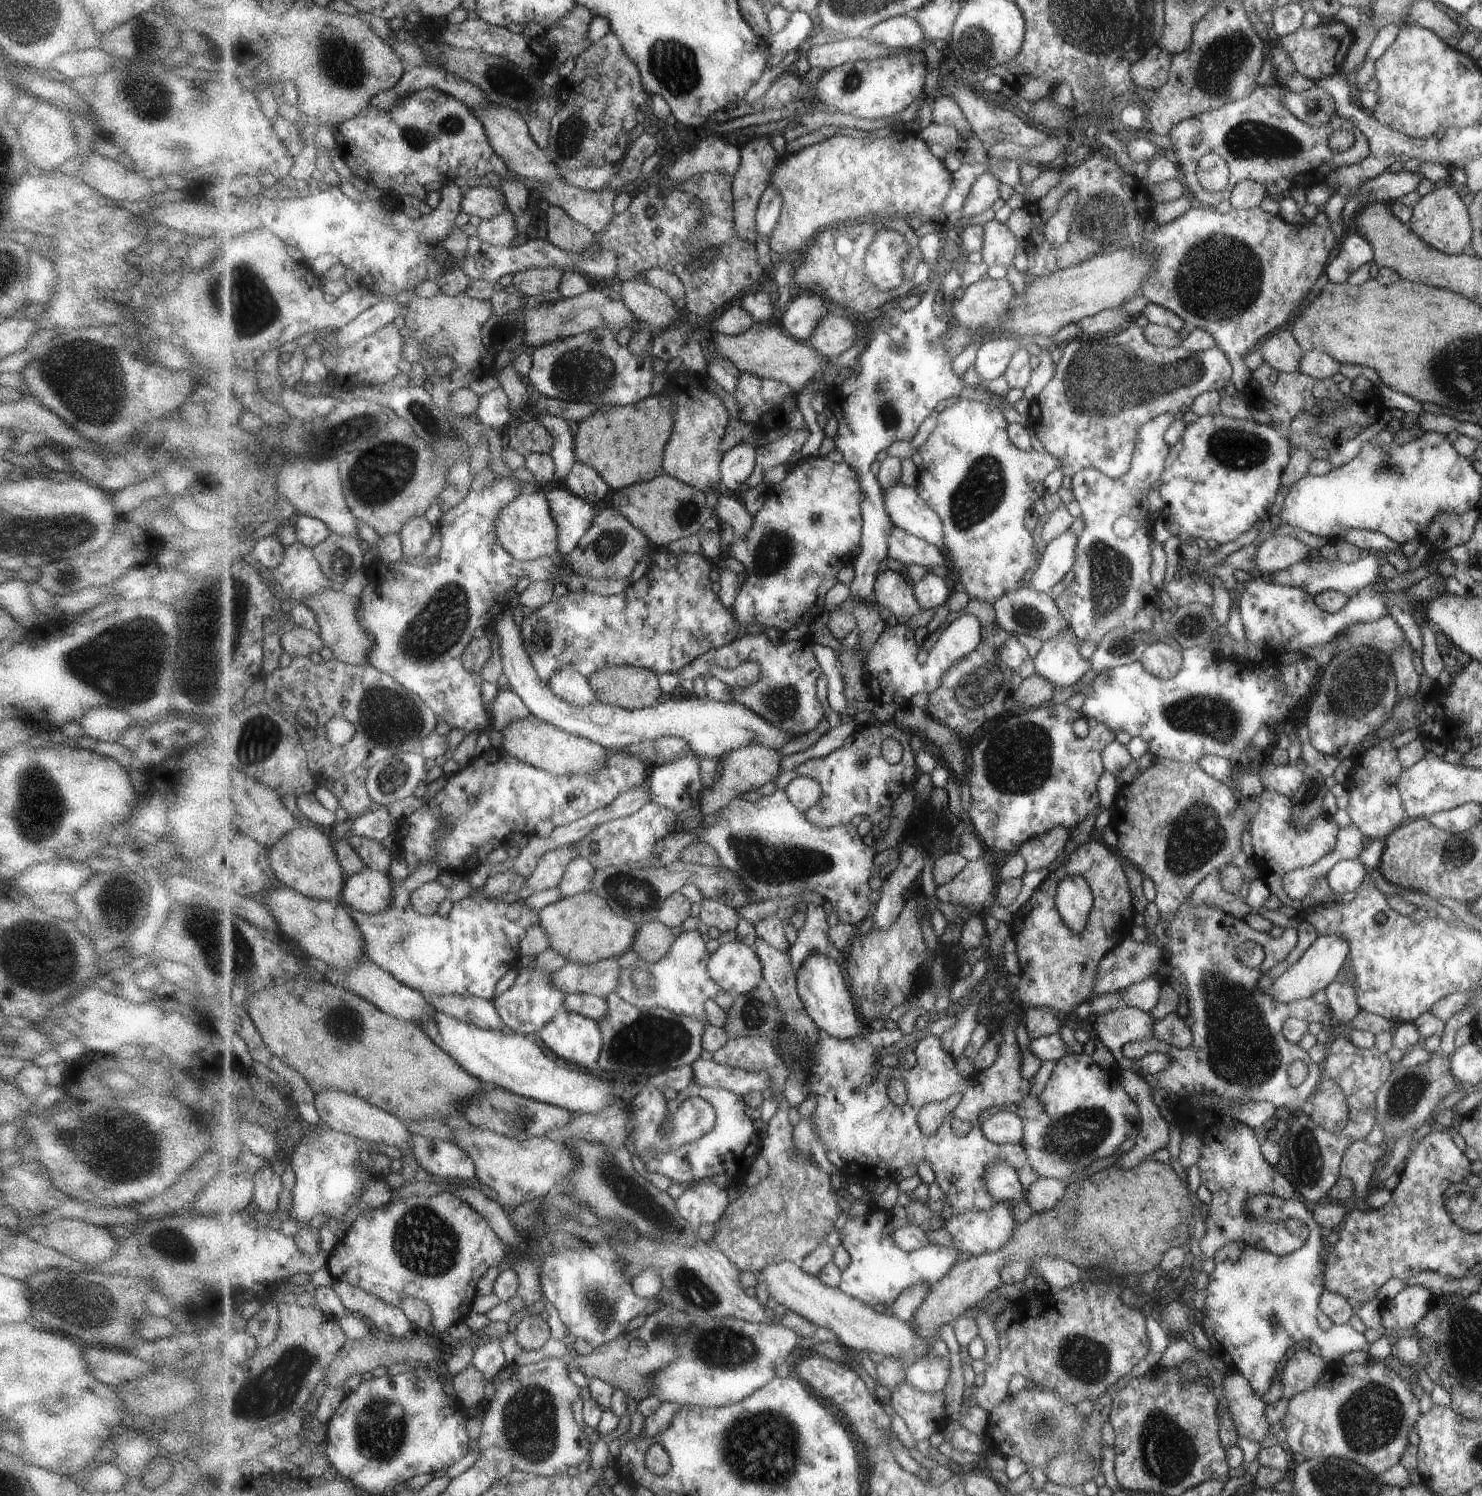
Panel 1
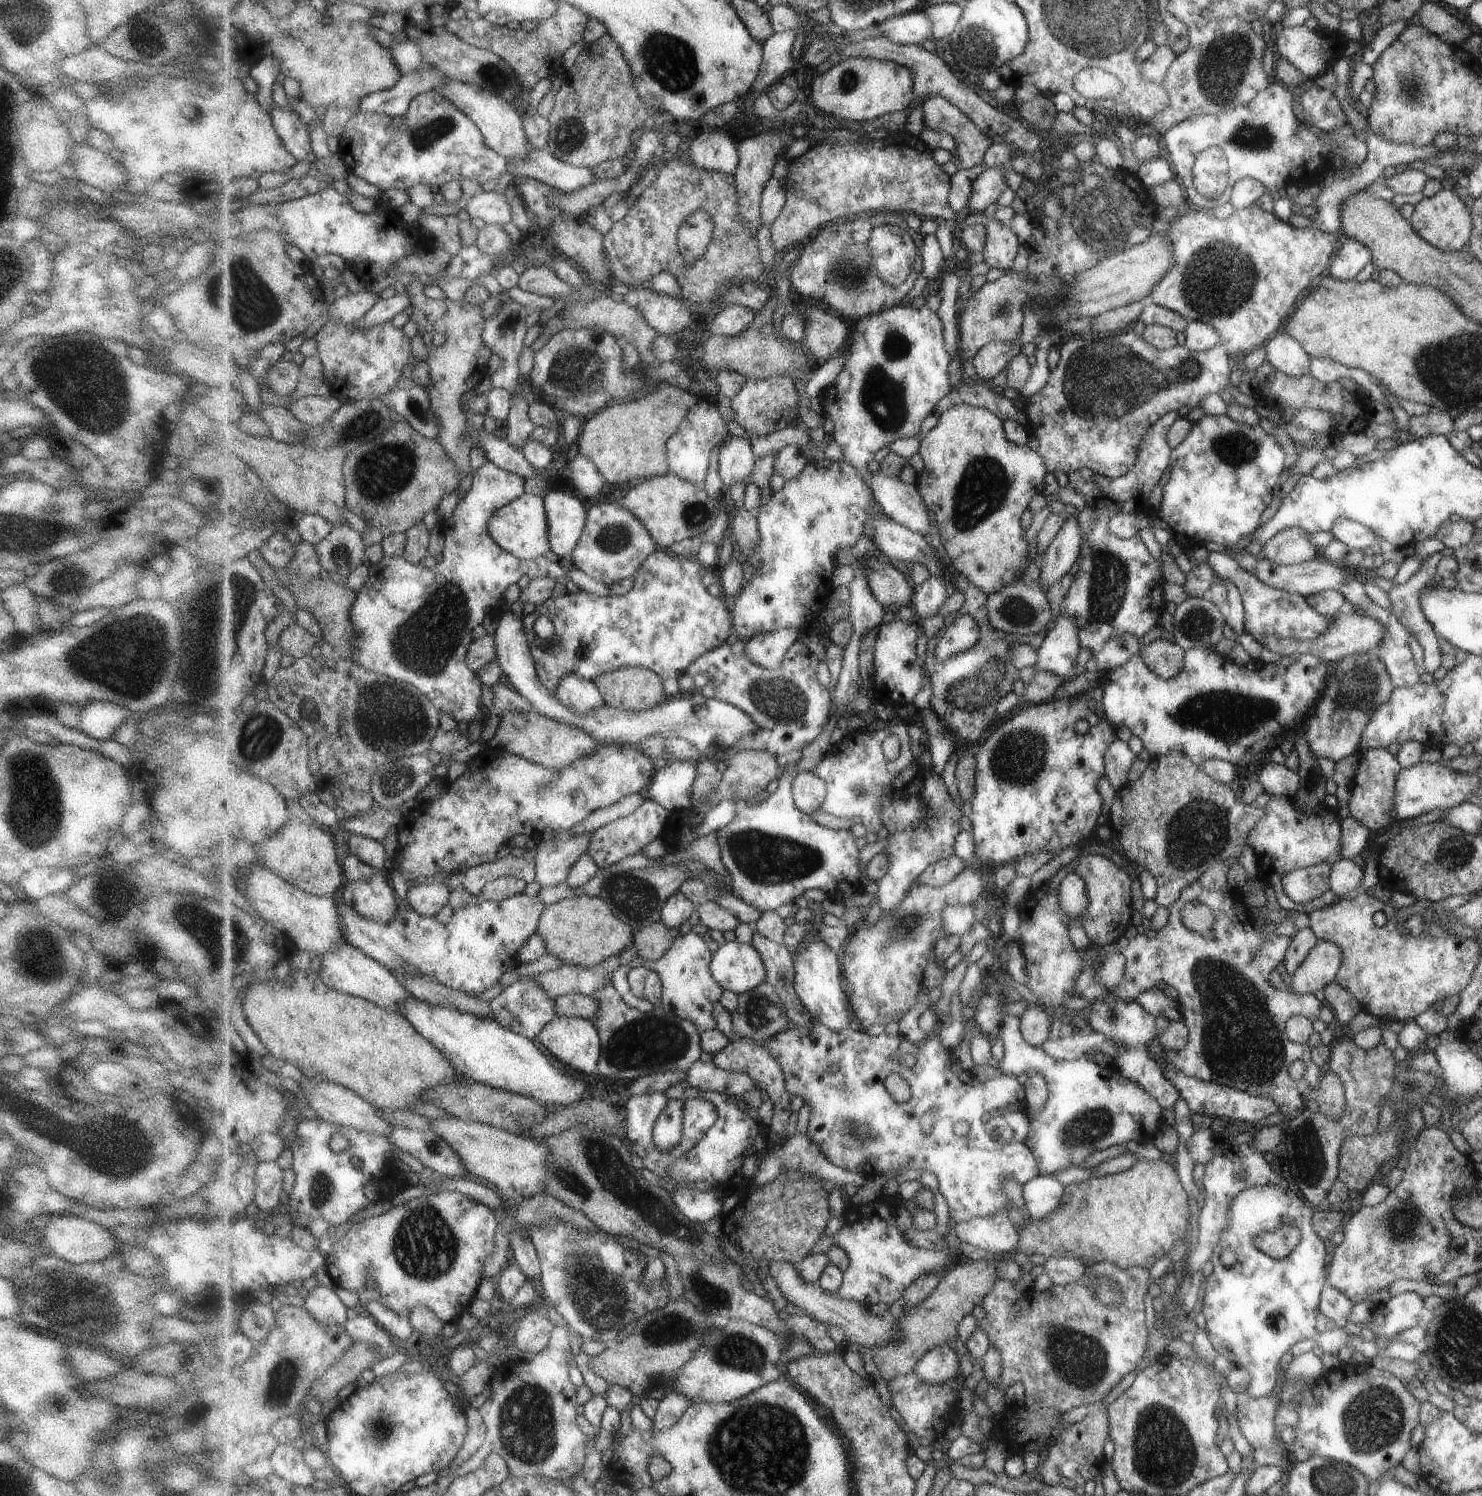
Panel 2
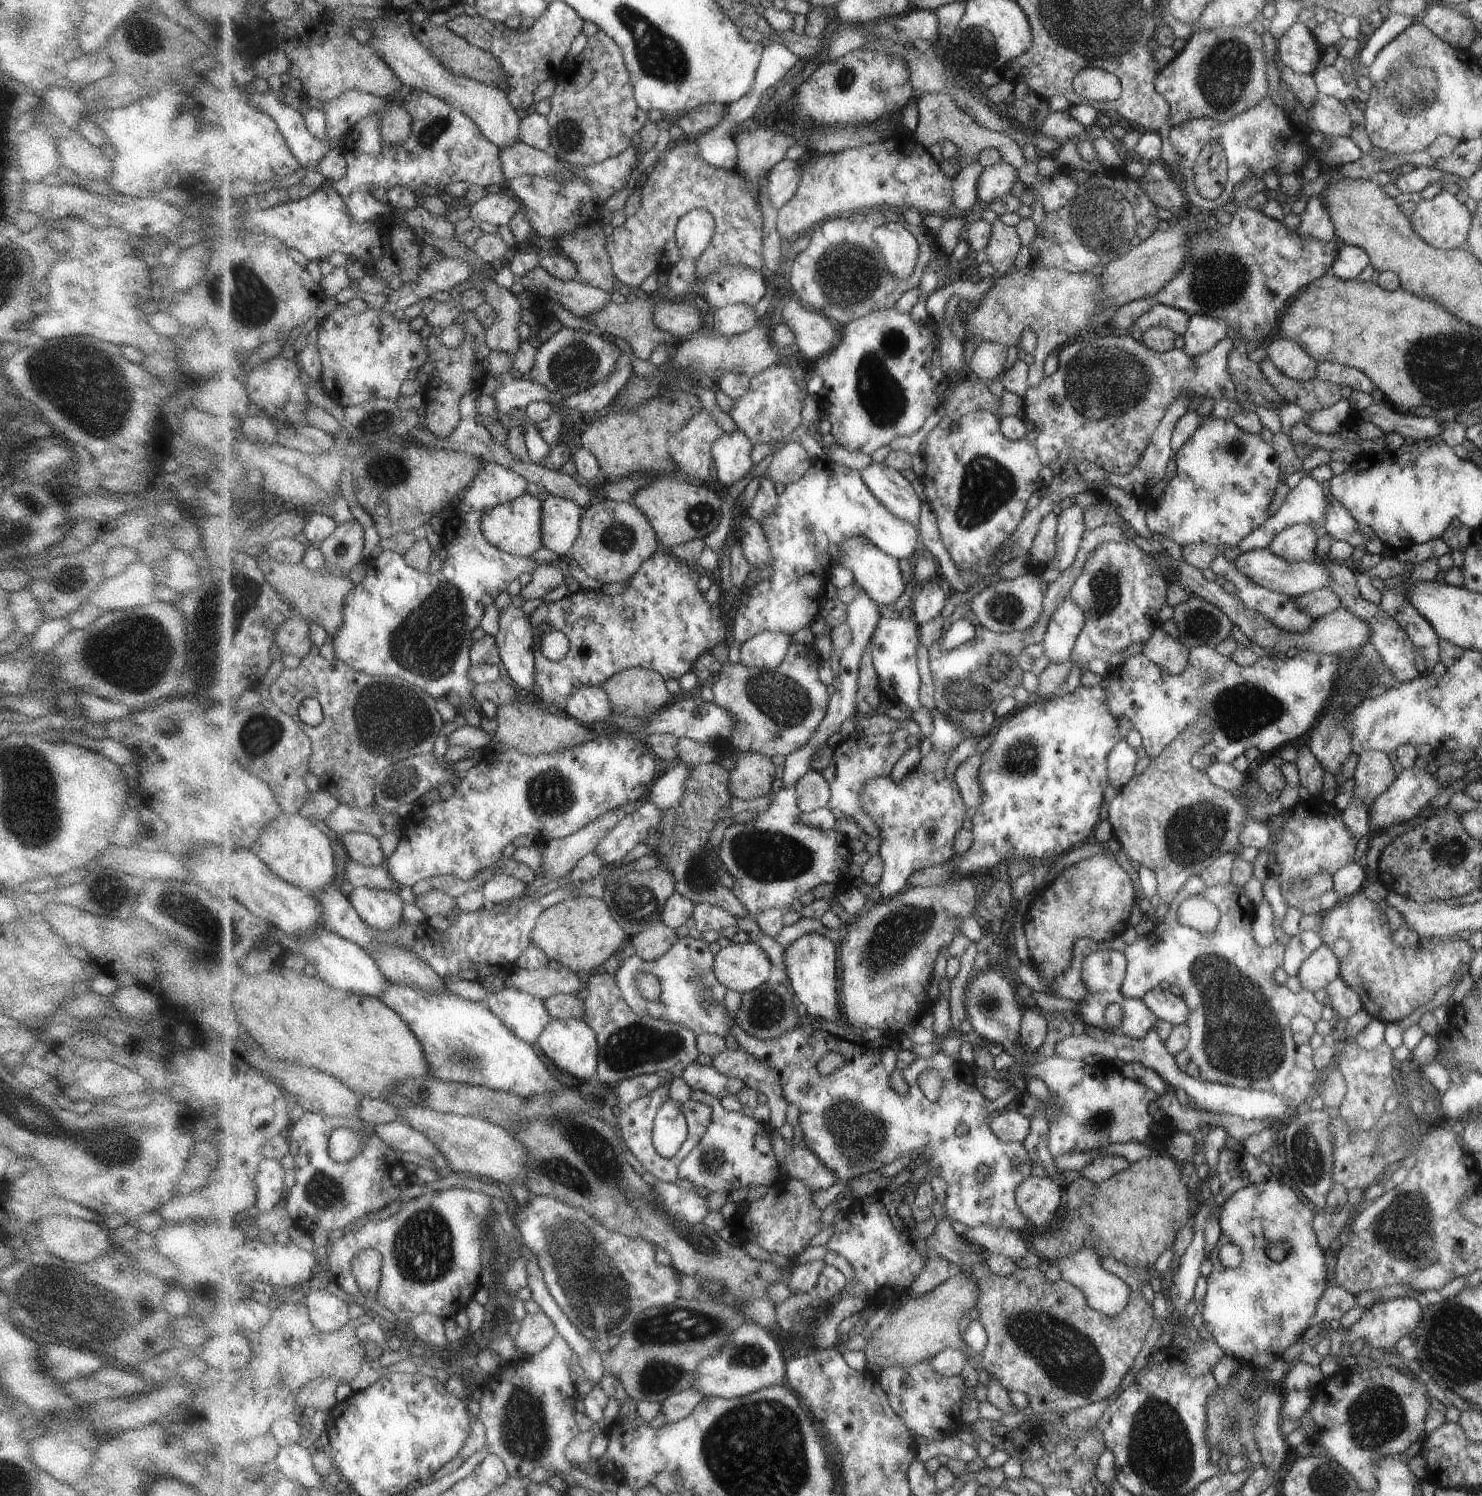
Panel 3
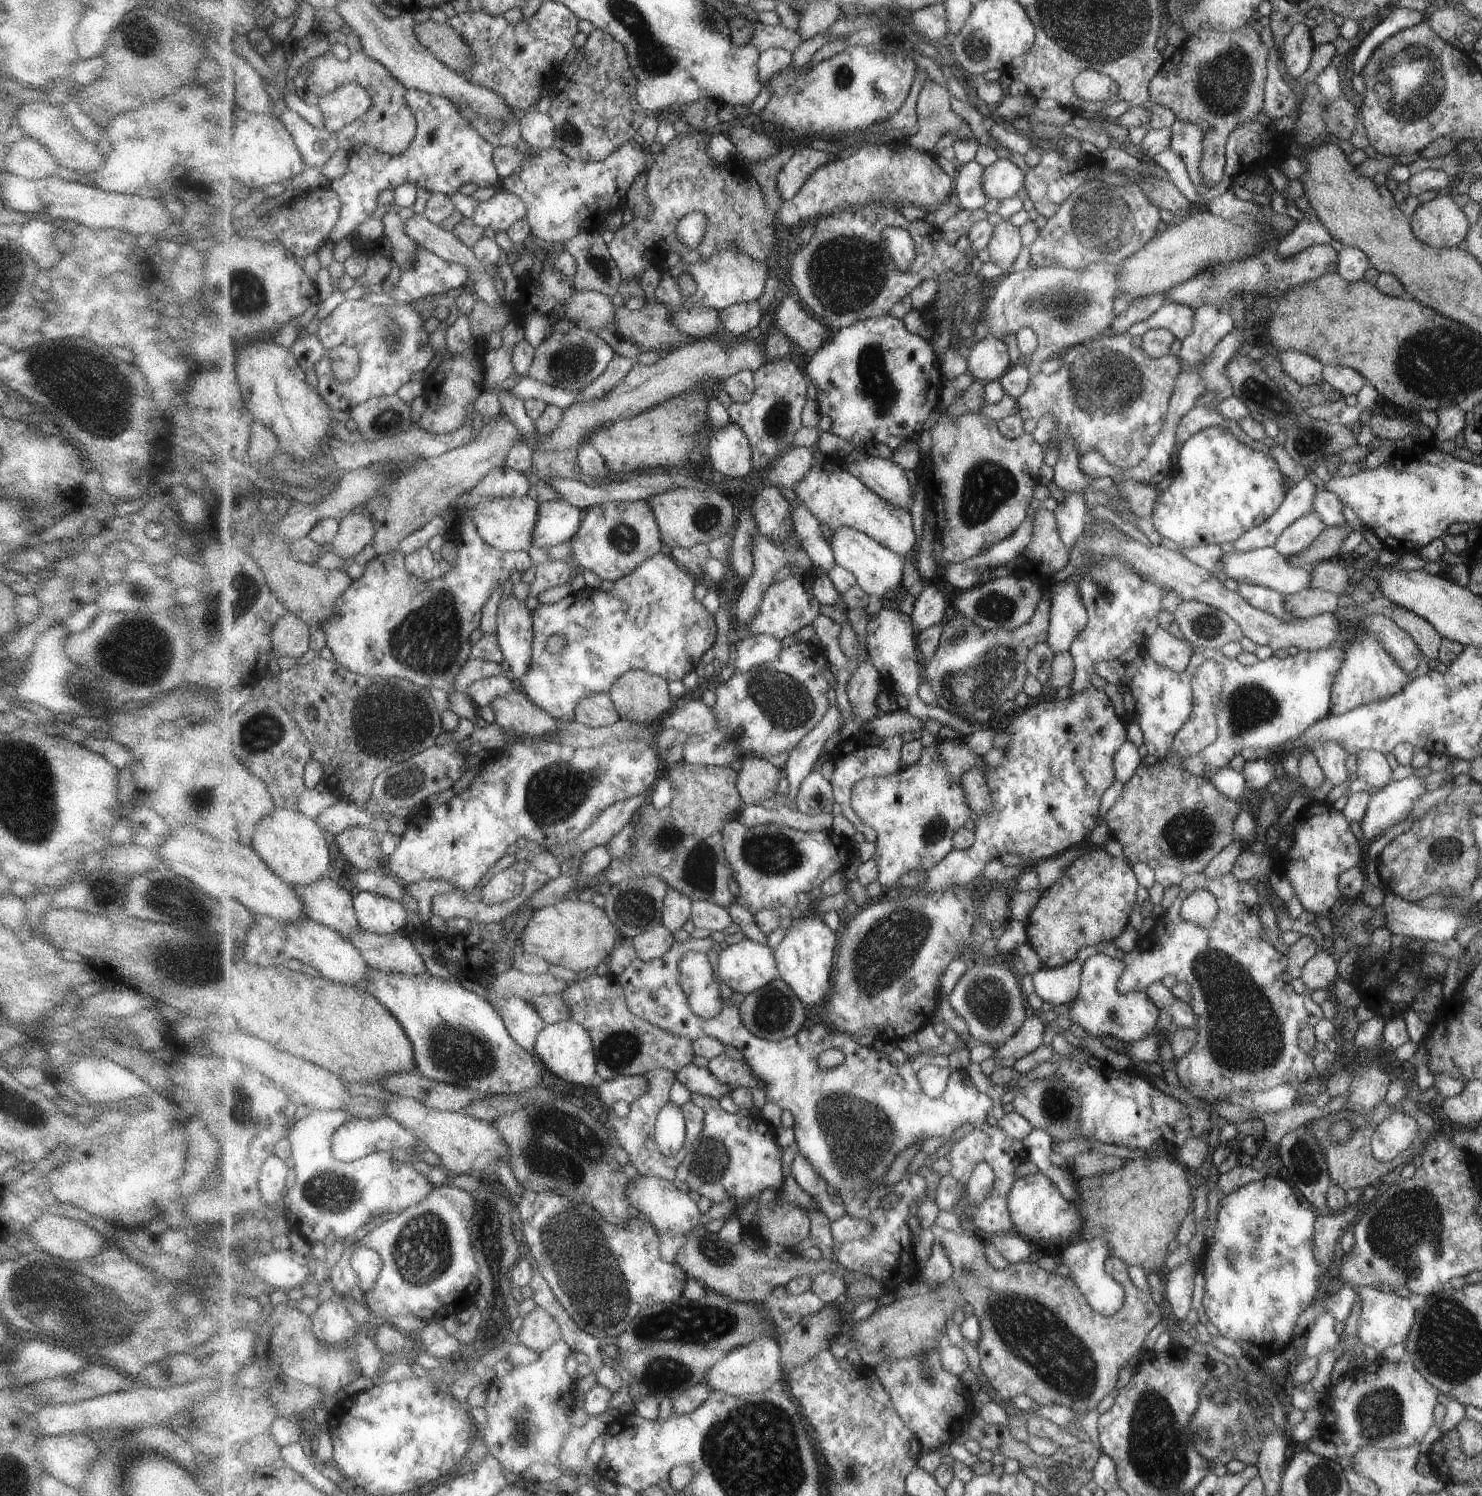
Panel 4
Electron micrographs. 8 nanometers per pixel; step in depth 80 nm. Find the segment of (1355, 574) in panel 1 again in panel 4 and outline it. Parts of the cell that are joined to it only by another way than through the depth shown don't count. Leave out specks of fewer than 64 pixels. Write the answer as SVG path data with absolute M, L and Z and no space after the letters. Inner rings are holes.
M1264 547L1249 551L1236 552L1234 550L1221 556L1221 560L1218 561L1221 564L1220 572L1223 572L1225 576L1233 579L1237 582L1245 582L1246 584L1253 584L1271 590L1275 590L1282 596L1287 594L1295 594L1299 590L1303 590L1309 586L1309 570L1305 567L1297 568L1297 566L1291 566L1285 557L1279 556L1272 547Z

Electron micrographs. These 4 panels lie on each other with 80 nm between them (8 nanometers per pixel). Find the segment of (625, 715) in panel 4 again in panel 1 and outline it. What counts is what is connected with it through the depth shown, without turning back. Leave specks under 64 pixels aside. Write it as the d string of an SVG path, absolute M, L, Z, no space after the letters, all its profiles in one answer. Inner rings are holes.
M632 665L605 666L587 676L598 701L630 710L651 707L663 696L659 675Z

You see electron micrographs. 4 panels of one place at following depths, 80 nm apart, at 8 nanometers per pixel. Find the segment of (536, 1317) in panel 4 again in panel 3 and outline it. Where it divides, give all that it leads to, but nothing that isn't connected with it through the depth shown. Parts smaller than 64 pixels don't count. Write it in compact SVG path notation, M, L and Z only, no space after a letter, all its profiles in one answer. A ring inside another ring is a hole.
M542 1311L536 1314L527 1313L514 1339L515 1348L519 1353L533 1356L550 1346L556 1337L558 1330L547 1314Z

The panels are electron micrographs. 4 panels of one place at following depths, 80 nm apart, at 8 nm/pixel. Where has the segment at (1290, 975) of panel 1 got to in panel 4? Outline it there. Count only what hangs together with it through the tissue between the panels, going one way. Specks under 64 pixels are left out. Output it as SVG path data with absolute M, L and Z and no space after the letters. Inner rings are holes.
M1321 949L1309 958L1300 971L1300 976L1306 990L1312 992L1316 989L1328 991L1338 978L1335 960Z

